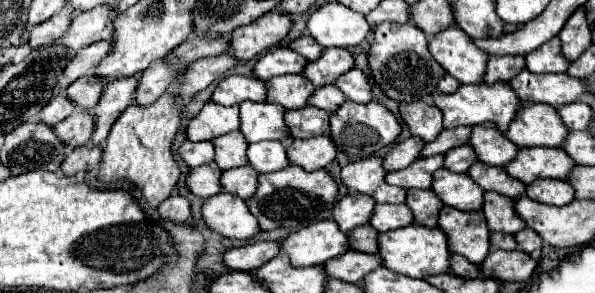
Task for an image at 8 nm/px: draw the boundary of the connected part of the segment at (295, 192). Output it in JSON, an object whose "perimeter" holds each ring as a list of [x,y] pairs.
{"perimeter":[[[290,165],[280,171],[258,175],[258,189],[246,201],[246,205],[258,219],[262,231],[272,231],[276,227],[296,229],[296,227],[306,227],[308,221],[330,219],[336,195],[338,195],[338,185],[328,175],[328,171],[318,169],[314,173],[308,173],[296,165]]]}

